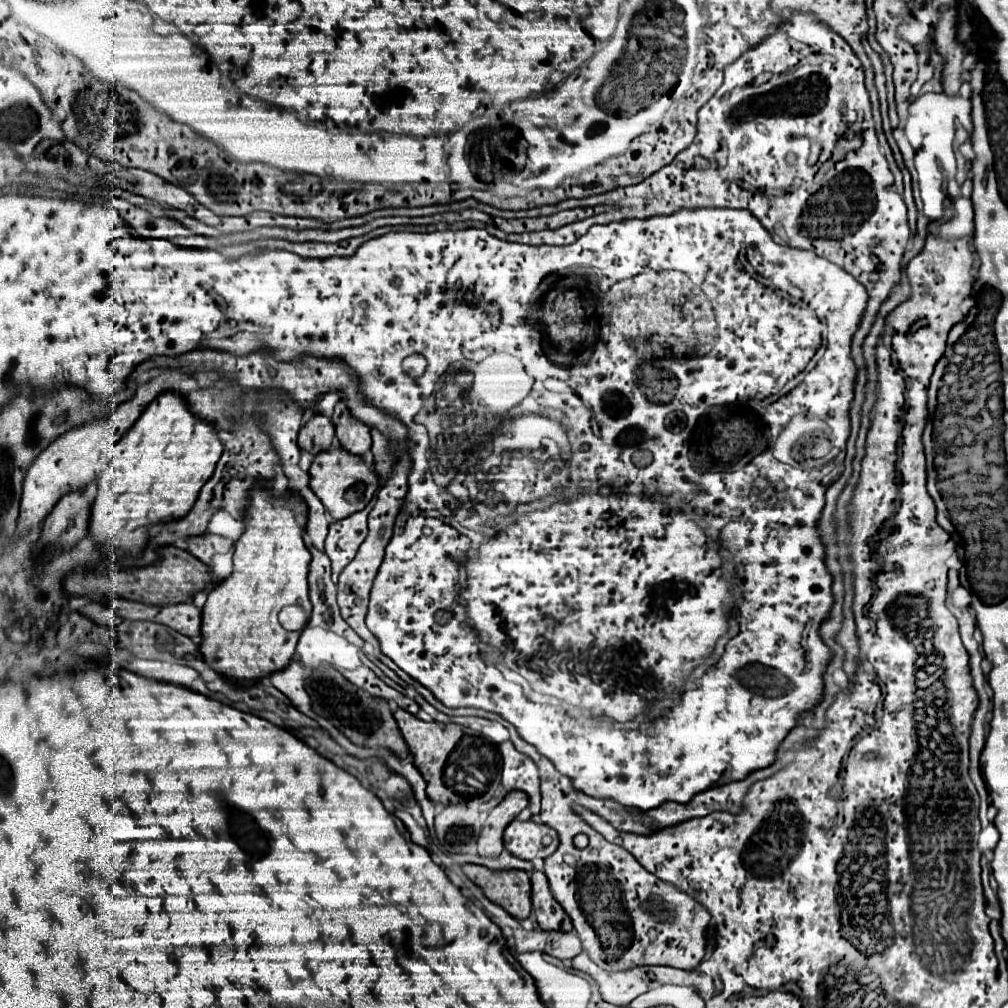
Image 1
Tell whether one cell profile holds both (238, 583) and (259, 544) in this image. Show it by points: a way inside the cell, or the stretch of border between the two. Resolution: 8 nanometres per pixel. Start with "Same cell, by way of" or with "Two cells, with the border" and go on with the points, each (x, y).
Same cell, by way of (241, 577)

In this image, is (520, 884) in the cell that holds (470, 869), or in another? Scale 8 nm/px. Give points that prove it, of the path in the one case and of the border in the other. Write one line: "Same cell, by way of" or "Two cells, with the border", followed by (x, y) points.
Same cell, by way of (519, 882)

